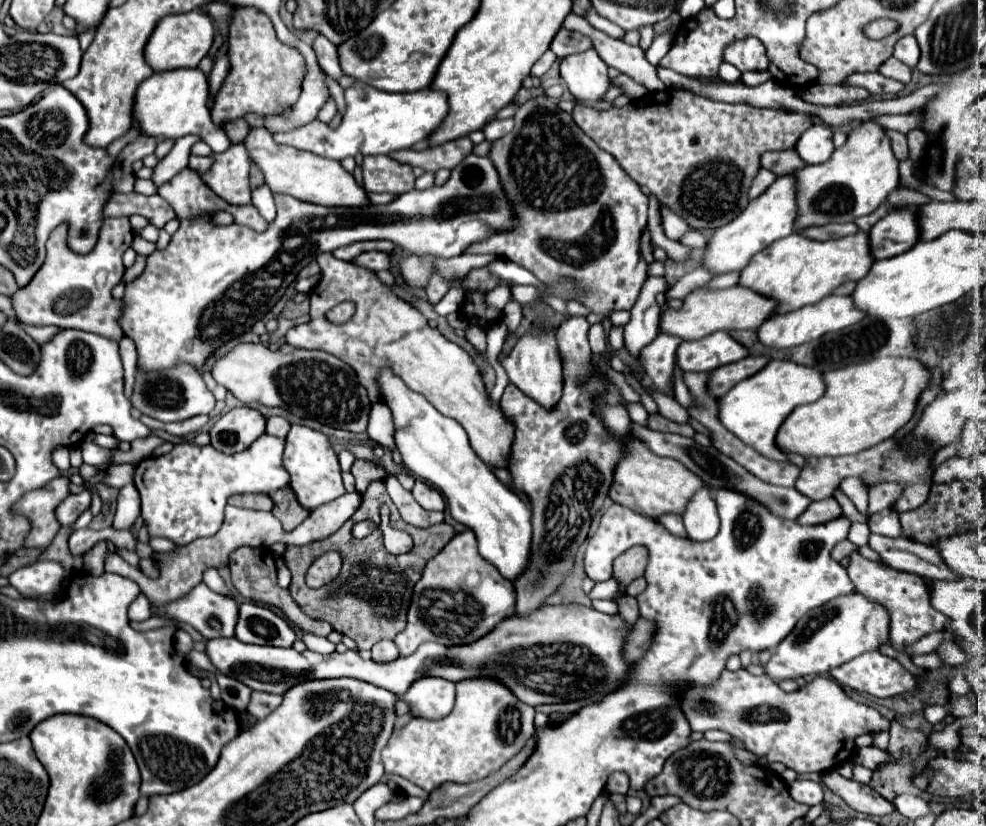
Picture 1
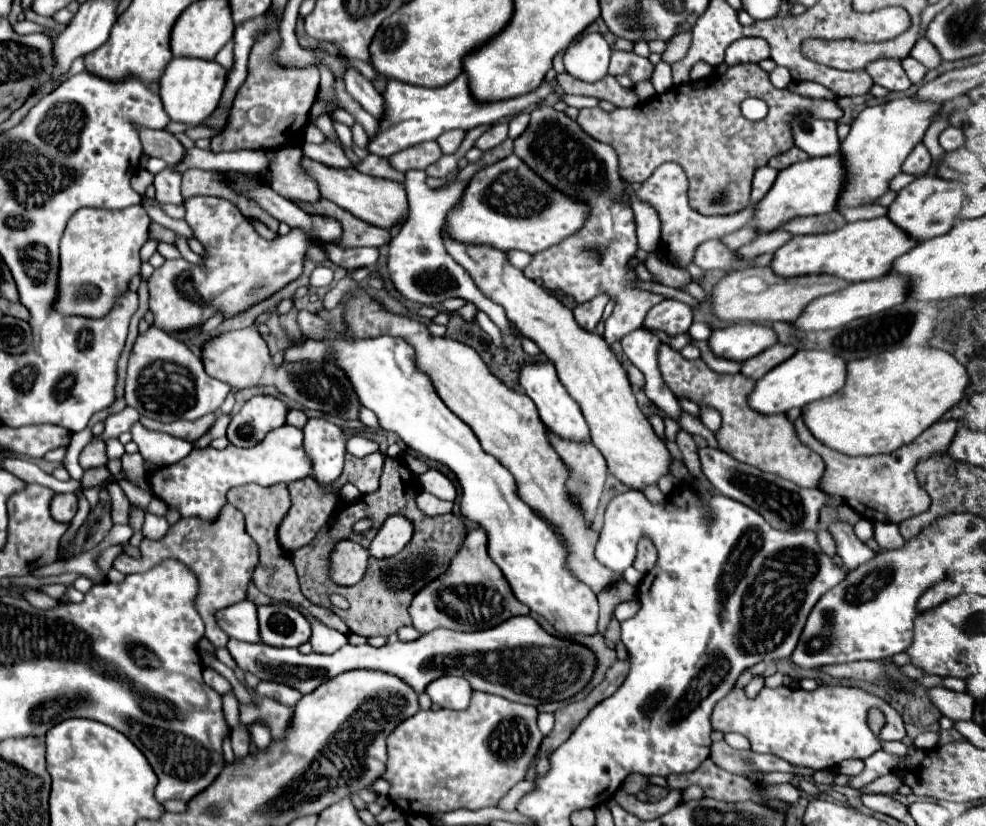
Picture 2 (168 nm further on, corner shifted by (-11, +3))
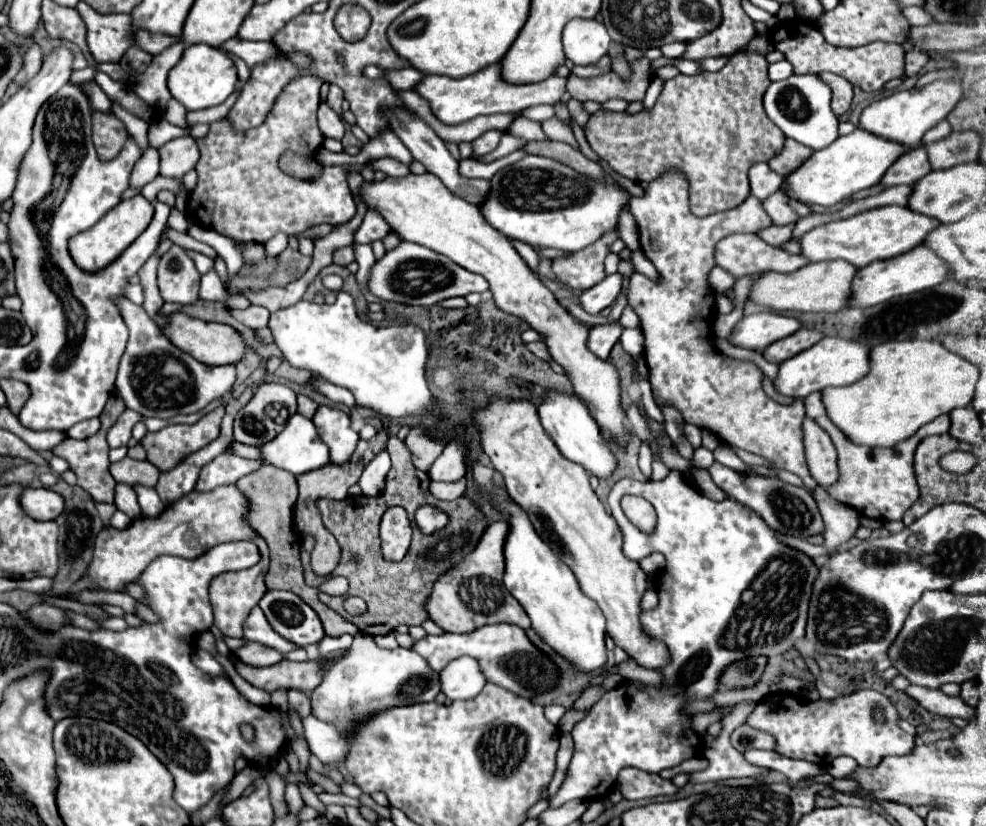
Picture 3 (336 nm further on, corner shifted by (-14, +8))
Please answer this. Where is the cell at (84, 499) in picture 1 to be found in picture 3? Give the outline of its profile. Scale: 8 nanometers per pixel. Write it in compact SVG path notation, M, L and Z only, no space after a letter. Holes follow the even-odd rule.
M26 487L22 491L20 499L22 499L22 511L28 517L34 517L36 521L56 519L64 509L62 497L58 497L58 493L46 489L46 487L40 487L40 489Z

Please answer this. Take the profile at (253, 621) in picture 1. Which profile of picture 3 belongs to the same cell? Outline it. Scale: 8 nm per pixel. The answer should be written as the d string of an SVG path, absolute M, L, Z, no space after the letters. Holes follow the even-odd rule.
M268 591L260 607L276 633L296 645L320 643L324 637L324 627L310 605L306 605L298 595L290 591Z

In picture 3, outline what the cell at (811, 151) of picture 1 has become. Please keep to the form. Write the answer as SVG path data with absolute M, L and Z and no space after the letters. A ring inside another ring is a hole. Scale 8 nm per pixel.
M792 75L784 81L772 83L764 97L766 115L782 129L782 133L798 143L818 151L828 147L838 137L838 119L830 109L830 87L820 79L820 75Z

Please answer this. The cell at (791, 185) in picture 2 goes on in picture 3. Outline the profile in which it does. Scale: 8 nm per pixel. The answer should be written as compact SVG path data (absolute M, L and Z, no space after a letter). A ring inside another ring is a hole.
M856 127L850 135L838 137L832 145L828 145L822 151L814 151L812 157L798 167L792 175L784 179L786 193L792 199L804 201L804 203L816 203L822 207L830 207L840 203L842 199L850 197L852 193L860 189L868 189L872 185L878 185L886 169L904 153L908 151L906 145L888 141L880 135L874 135L870 131L864 131Z

